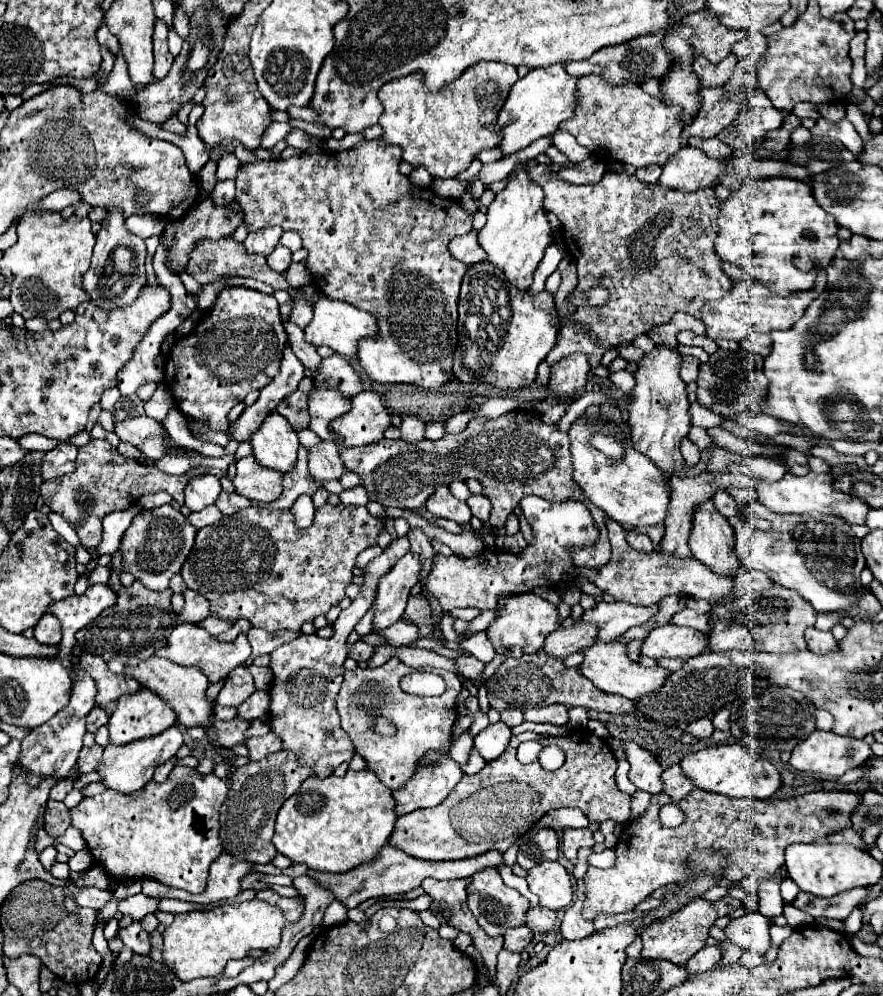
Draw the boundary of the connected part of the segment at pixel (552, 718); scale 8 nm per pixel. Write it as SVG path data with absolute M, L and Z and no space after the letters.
M551 704L551 706L545 706L545 708L527 708L525 720L563 726L569 720L569 710L563 704Z

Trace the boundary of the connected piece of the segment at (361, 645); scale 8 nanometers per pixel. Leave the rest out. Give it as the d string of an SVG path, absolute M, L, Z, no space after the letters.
M355 642L355 644L347 644L347 648L349 648L349 658L353 658L353 660L361 660L361 662L365 662L371 654L373 654L373 646L369 646L369 644L365 644L365 642Z

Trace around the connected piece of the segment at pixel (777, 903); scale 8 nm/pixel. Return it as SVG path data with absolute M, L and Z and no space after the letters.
M763 880L759 884L759 912L769 920L773 920L783 912L783 906L785 902L779 892L779 882Z

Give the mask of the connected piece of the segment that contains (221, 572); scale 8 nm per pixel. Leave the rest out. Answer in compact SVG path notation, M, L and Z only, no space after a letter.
M325 504L315 512L313 524L305 530L297 530L293 514L289 510L245 508L223 522L205 526L197 532L193 552L181 568L181 576L187 588L203 594L211 604L211 614L223 620L247 618L253 626L267 632L281 628L301 630L301 624L325 614L333 604L345 598L345 588L353 582L355 558L369 546L377 544L383 530L383 520L369 514L365 506L329 506Z

